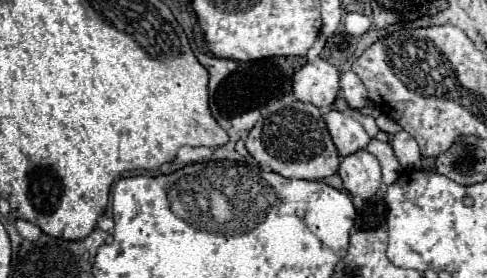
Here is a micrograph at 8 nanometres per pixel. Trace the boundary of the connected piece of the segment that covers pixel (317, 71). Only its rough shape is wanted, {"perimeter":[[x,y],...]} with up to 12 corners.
{"perimeter":[[321,57],[293,75],[291,95],[327,111],[341,71]]}

